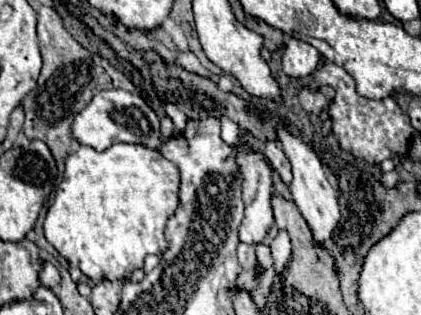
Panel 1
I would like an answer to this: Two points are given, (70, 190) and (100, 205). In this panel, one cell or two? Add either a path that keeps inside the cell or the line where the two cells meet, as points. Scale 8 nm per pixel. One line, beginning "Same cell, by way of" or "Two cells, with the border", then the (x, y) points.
Same cell, by way of (78, 186)

